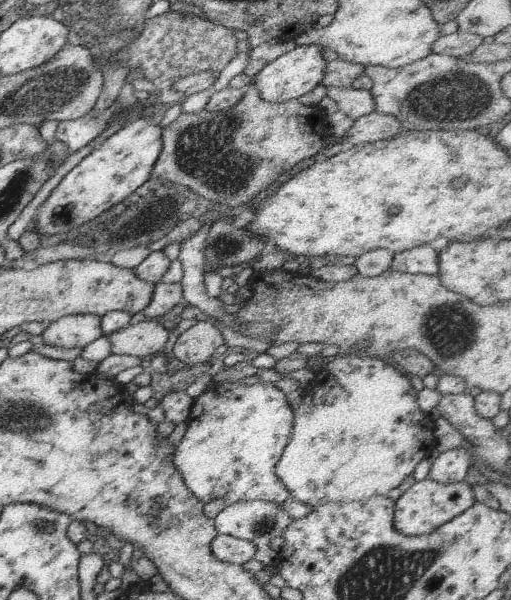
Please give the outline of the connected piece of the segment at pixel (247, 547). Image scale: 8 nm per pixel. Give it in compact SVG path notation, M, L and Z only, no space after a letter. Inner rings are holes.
M219 534L211 541L211 553L219 561L243 565L256 556L257 547L253 541Z

